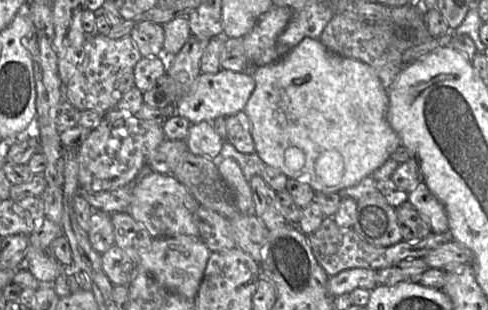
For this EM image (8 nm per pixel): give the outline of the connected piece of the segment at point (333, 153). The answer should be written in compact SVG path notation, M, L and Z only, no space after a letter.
M306 37L278 61L248 69L248 71L254 77L255 88L244 108L244 112L251 123L255 152L266 165L279 169L288 178L309 184L315 192L337 193L341 189L358 184L363 178L370 176L376 169L381 167L401 144L399 136L387 120L389 97L375 69L362 61L331 52L319 39Z

